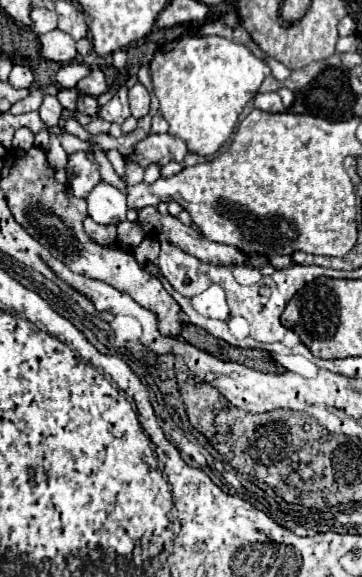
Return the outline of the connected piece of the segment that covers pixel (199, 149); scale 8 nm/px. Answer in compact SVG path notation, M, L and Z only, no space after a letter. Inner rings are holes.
M186 36L158 48L150 62L150 74L154 94L160 100L160 112L170 124L170 134L182 138L190 152L200 156L214 154L230 136L238 122L246 102L258 92L262 80L270 74L270 68L256 58L248 48L220 36Z

